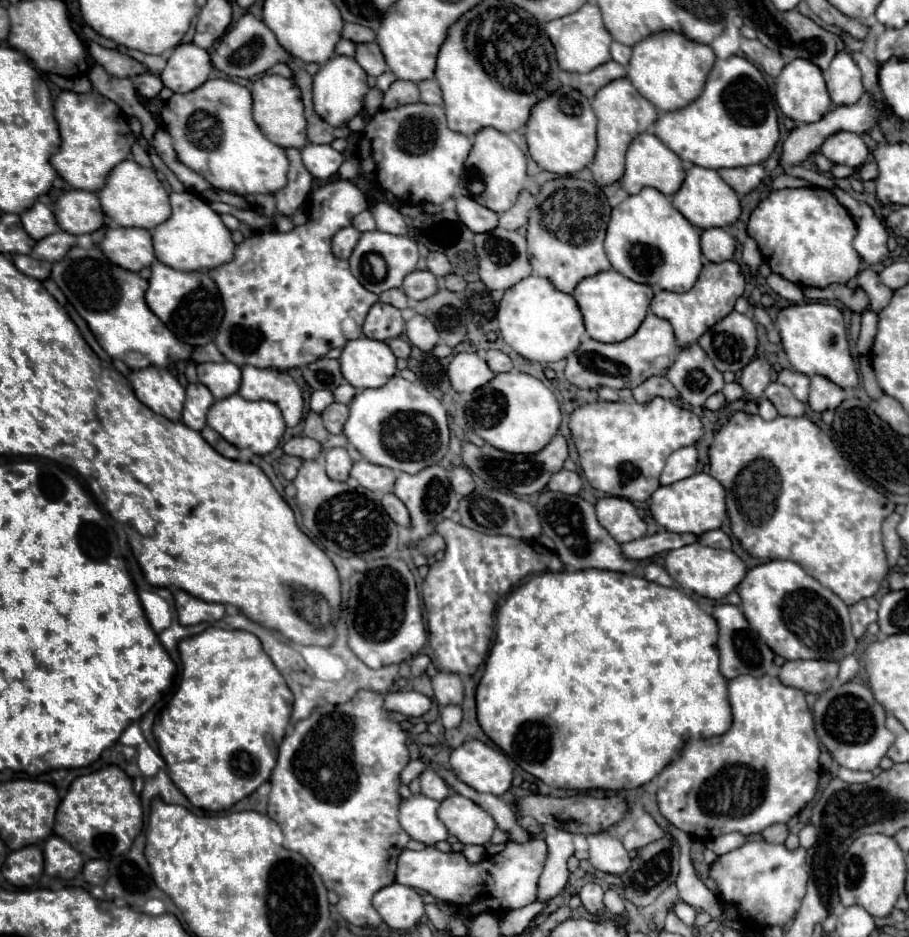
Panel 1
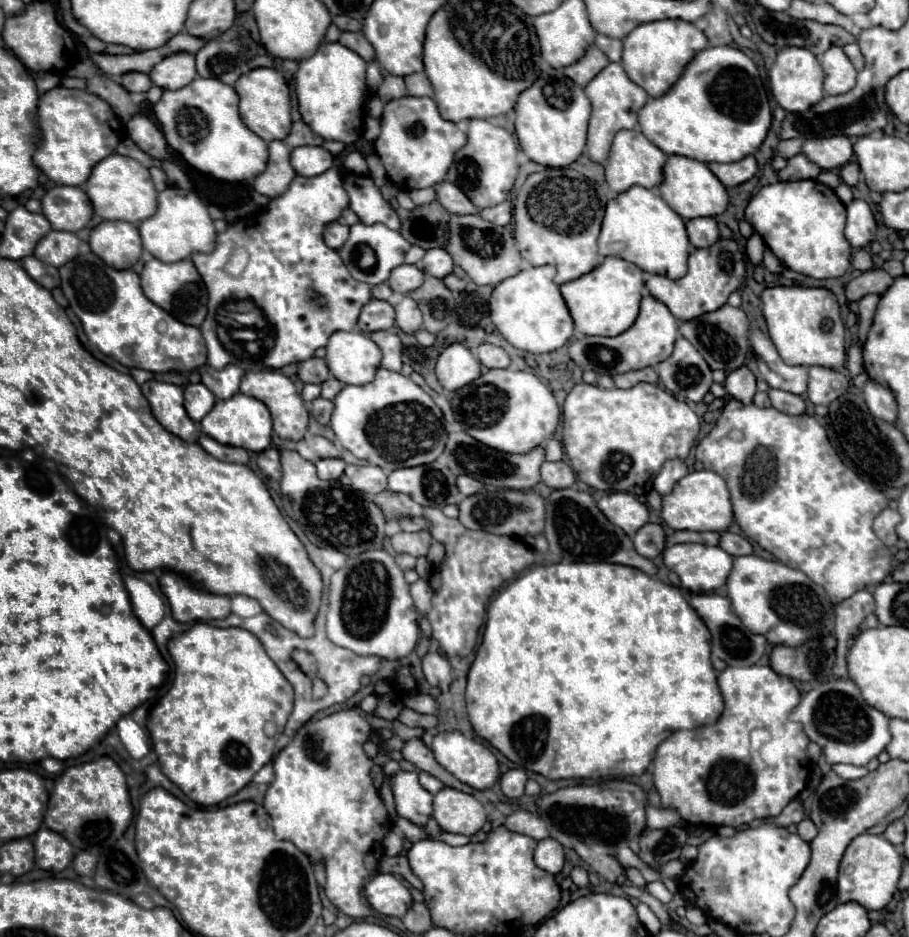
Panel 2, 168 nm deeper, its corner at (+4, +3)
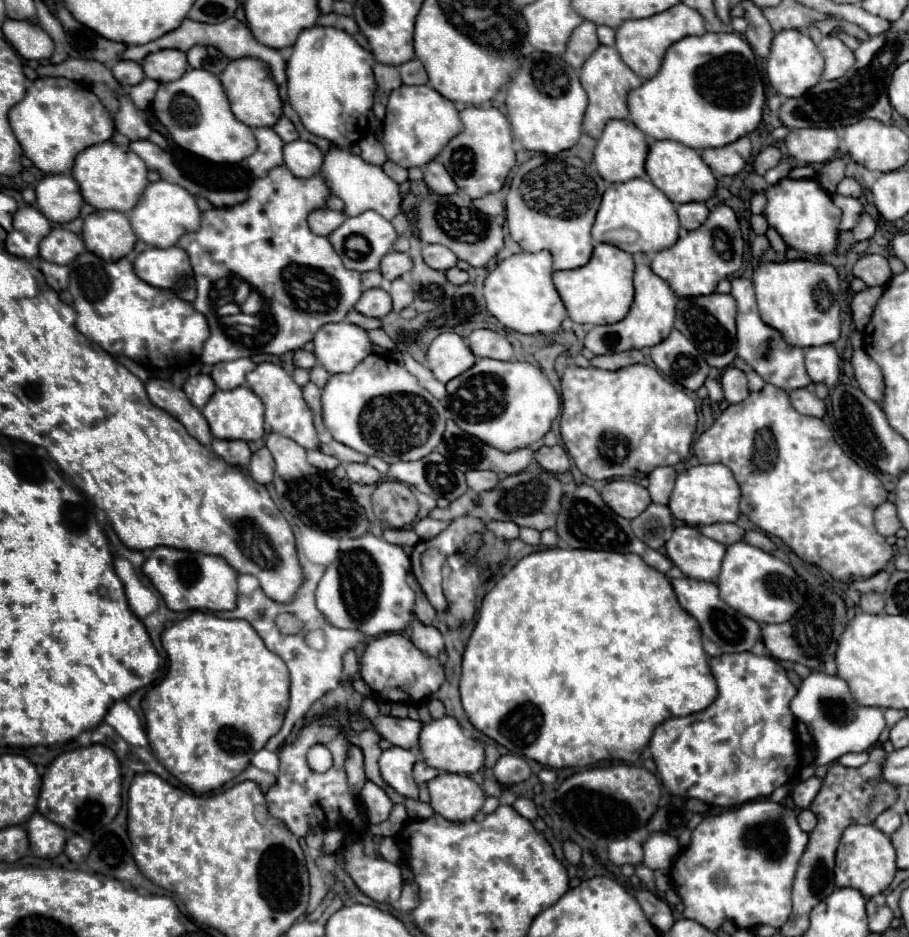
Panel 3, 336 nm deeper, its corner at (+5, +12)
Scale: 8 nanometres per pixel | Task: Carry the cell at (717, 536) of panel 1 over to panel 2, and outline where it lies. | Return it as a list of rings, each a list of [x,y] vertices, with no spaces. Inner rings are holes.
[[[720,532],[720,544],[718,544],[722,550],[726,550],[730,556],[746,556],[746,554],[752,554],[752,544],[738,536],[738,534],[732,534],[732,532]]]

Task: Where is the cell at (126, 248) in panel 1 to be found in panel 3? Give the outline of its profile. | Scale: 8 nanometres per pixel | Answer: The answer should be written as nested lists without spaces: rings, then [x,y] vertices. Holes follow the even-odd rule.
[[[95,211],[83,223],[85,247],[105,261],[117,261],[133,251],[137,241],[129,219],[119,211]]]

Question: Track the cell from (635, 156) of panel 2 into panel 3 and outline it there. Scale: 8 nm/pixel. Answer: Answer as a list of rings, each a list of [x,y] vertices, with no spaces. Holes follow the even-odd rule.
[[[613,119],[605,125],[603,135],[597,139],[597,145],[593,149],[593,163],[607,183],[623,183],[645,175],[647,149],[649,141],[645,133],[641,133],[631,119]]]

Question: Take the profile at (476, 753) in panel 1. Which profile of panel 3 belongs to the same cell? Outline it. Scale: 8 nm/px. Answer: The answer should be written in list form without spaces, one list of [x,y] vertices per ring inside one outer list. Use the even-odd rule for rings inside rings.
[[[441,717],[437,721],[431,721],[431,723],[423,725],[423,729],[419,733],[419,751],[421,751],[423,761],[427,765],[433,765],[435,769],[449,771],[449,773],[471,775],[471,773],[479,771],[485,763],[483,747],[475,739],[465,737],[463,729],[459,727],[457,719],[453,719],[453,717]]]

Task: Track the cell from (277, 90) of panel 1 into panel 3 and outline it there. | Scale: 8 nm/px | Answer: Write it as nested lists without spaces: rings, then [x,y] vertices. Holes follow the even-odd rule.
[[[235,59],[225,67],[225,73],[221,73],[219,81],[227,93],[233,115],[241,123],[253,129],[255,127],[273,127],[277,119],[281,117],[281,99],[277,93],[277,85],[271,79],[265,63],[257,59]]]

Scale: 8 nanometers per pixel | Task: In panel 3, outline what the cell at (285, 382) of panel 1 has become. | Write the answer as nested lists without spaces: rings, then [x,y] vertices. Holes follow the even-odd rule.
[[[259,363],[255,367],[255,371],[251,371],[247,375],[247,387],[263,401],[263,405],[265,405],[265,423],[271,427],[271,431],[293,439],[295,443],[299,443],[305,449],[319,449],[317,431],[313,427],[313,413],[303,399],[301,387],[287,375],[287,371],[281,365]]]

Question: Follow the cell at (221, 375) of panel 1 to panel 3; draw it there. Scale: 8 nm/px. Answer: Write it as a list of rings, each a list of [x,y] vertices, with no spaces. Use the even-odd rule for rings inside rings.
[[[235,359],[229,363],[213,365],[211,377],[219,389],[235,389],[245,383],[245,375],[255,369],[251,359]]]

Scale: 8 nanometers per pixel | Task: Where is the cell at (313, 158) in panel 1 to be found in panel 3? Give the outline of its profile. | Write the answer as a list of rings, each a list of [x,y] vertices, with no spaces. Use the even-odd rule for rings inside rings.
[[[291,141],[283,147],[283,163],[295,177],[313,177],[323,165],[323,153],[307,141]]]

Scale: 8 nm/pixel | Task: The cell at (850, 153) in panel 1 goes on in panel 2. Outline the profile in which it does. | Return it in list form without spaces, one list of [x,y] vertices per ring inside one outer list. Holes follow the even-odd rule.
[[[848,136],[812,138],[812,140],[804,142],[802,154],[806,154],[822,170],[832,170],[832,168],[844,166],[852,160],[854,144]]]

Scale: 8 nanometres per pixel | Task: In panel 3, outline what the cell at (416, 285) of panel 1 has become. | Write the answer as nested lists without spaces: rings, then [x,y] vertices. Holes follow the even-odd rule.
[[[389,251],[383,259],[381,259],[381,275],[389,281],[409,273],[413,267],[413,261],[407,253],[397,253],[397,251]]]

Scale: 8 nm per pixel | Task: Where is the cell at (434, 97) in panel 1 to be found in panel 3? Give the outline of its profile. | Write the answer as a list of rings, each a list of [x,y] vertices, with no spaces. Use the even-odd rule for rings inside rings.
[[[411,59],[411,61],[403,63],[399,67],[399,73],[401,73],[401,79],[403,79],[405,85],[425,85],[427,83],[425,67],[417,59]]]

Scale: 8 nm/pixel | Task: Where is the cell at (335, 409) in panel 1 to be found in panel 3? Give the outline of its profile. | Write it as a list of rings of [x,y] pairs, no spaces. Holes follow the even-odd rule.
[[[307,383],[303,387],[303,399],[307,401],[307,405],[315,411],[315,413],[321,413],[321,389],[313,383]]]

